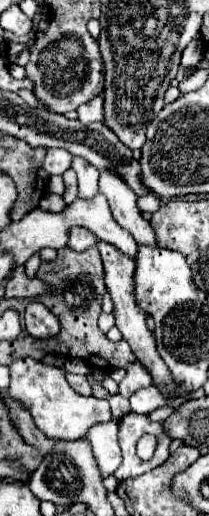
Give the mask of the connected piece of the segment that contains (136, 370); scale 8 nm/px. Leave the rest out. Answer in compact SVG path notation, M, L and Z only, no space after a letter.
M135 361L131 363L131 367L127 367L127 375L125 379L119 383L119 393L129 399L135 391L139 389L145 389L145 387L151 387L153 381L151 381L151 375Z

